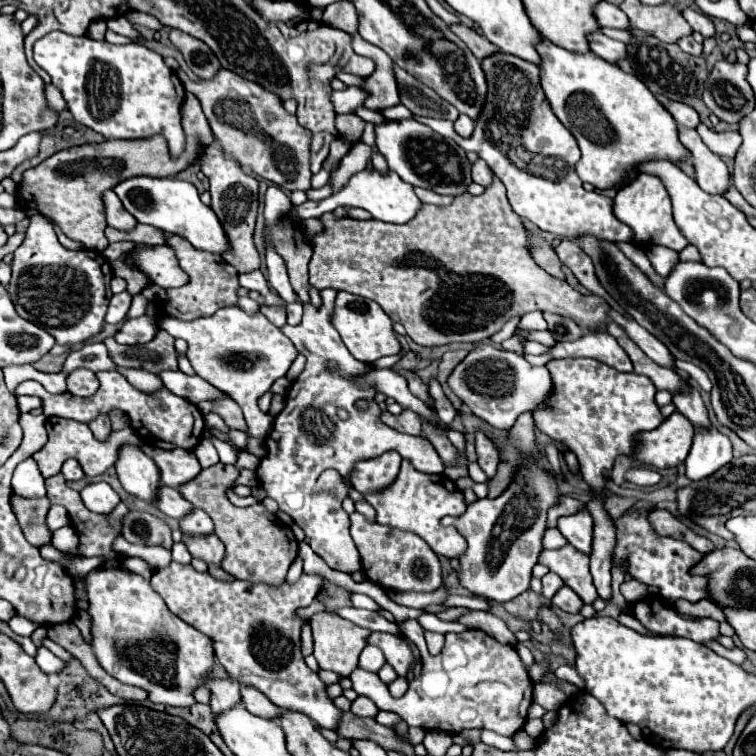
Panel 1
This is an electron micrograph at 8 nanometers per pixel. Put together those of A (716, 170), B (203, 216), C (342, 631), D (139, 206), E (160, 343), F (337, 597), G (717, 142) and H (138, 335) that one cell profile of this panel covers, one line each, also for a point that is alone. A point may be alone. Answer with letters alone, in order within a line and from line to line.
A
B D
C
E
F
G
H

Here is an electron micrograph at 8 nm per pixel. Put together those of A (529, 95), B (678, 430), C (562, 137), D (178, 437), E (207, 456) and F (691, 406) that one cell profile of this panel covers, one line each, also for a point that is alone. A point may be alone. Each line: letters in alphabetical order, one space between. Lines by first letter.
A C
B
D
E
F

